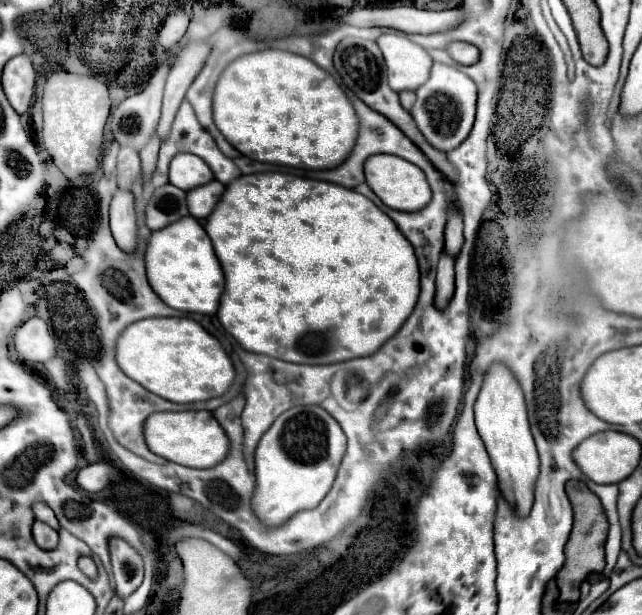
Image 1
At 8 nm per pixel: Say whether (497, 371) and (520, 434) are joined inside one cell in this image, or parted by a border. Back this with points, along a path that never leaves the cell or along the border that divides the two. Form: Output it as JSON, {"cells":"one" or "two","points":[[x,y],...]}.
{"cells":"one","points":[[505,425]]}

